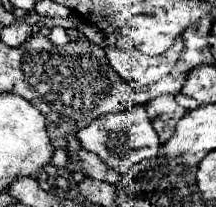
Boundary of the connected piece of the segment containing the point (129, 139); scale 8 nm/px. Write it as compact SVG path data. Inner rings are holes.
M134 104L134 106L130 106L124 112L112 112L112 114L98 116L86 128L78 130L76 136L78 136L80 144L88 152L98 154L106 164L114 166L120 174L126 174L126 170L130 170L130 166L134 166L136 162L144 160L146 158L146 154L144 154L146 148L158 148L160 146L158 134L152 128L152 122L150 122L150 118L146 114L146 106L144 104ZM114 136L116 136L116 140L112 140ZM118 136L122 136L122 140L124 140L122 144L120 144Z

